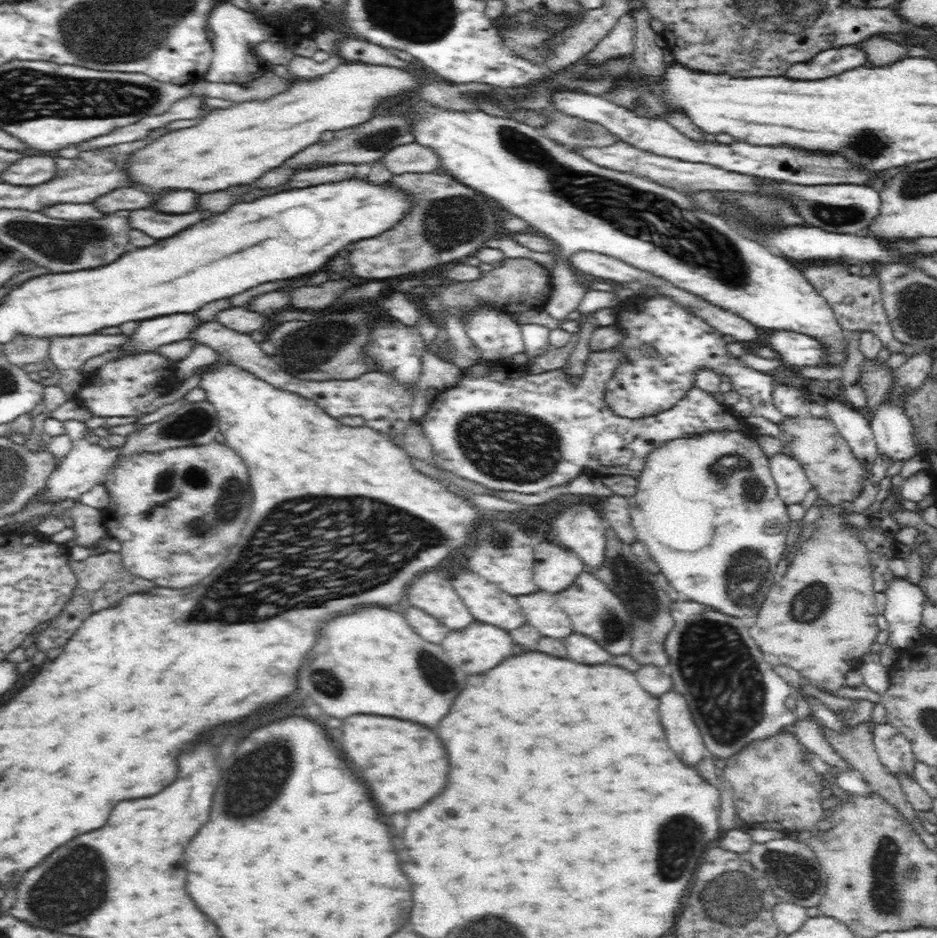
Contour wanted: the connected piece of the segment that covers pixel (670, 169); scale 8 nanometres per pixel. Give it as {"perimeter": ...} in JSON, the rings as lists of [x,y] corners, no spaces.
{"perimeter":[[[618,142],[616,146],[610,148],[598,148],[598,150],[586,150],[582,152],[582,156],[586,156],[588,160],[606,166],[606,168],[614,168],[618,172],[636,174],[636,176],[644,176],[644,178],[654,181],[656,184],[672,188],[678,192],[692,195],[696,192],[704,190],[748,190],[753,189],[752,177],[746,174],[738,174],[737,172],[728,172],[709,164],[696,164],[695,162],[682,162],[675,158],[666,158],[665,156],[656,156],[651,152],[644,152],[630,146],[627,142]]]}

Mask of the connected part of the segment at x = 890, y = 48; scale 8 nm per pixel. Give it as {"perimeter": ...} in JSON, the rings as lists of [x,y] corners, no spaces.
{"perimeter":[[[874,36],[868,40],[861,41],[858,46],[862,47],[865,52],[865,59],[873,66],[883,67],[892,64],[894,61],[906,58],[906,43],[890,40],[884,36]]]}

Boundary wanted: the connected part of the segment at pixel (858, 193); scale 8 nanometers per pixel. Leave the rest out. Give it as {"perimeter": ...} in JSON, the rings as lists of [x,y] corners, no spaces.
{"perimeter":[[[784,184],[782,189],[792,195],[796,209],[804,215],[804,219],[812,226],[824,230],[824,233],[859,235],[868,234],[870,226],[880,216],[882,199],[875,188],[856,184],[823,184],[806,186],[800,184]]]}

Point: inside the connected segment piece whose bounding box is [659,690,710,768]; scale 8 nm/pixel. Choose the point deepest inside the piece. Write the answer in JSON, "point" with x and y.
{"point":[684,736]}

